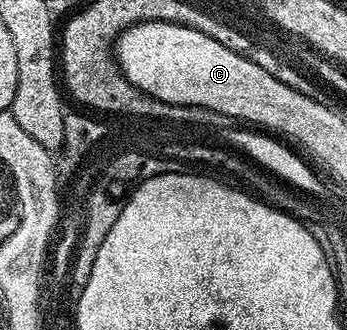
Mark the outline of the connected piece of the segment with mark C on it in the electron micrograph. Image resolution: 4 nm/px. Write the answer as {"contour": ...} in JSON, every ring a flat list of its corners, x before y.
{"contour":[[138,23,119,35,114,54,126,80,153,99,176,106,206,107,218,114,226,114,233,121,243,119,243,124,276,133,276,107,278,97,284,93,284,81,272,77,272,73,260,69,260,65,248,61,240,53,220,45,220,41,196,29,181,27,179,23]]}

